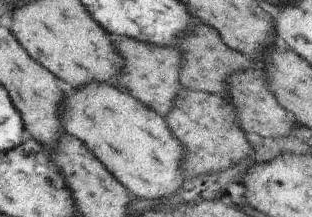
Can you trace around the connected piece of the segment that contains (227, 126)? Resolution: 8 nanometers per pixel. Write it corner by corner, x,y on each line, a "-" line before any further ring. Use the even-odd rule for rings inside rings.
182,88
175,99
175,107
166,121
175,137
185,145
186,158
183,171
193,170
201,174
225,170
230,164
237,164
251,154
251,148
243,139
239,125
233,123
237,115
235,107
223,95
-
211,139
213,139
213,167
211,167

